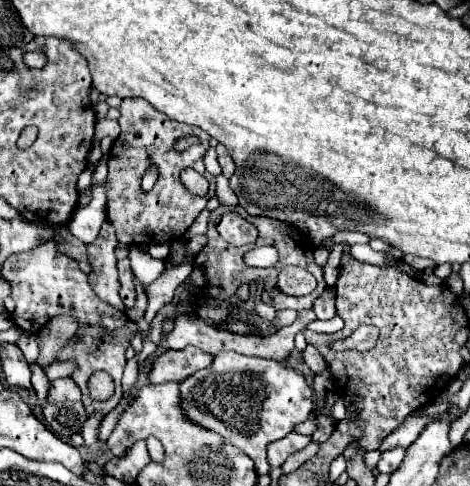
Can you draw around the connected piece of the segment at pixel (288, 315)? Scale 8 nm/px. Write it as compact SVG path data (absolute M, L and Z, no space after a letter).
M284 309L277 312L275 327L277 330L289 326L297 319L297 312L291 309Z

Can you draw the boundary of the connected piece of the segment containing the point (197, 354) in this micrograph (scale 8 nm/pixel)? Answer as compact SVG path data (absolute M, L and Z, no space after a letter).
M195 346L183 350L165 350L159 354L149 368L149 382L163 384L169 380L181 382L183 378L195 374L201 368L207 368L213 362L213 354L207 354Z

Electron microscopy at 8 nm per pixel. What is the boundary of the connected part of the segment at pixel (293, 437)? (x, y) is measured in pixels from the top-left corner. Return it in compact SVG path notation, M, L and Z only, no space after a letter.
M291 432L289 436L285 436L281 440L275 440L275 442L271 442L271 446L267 446L267 460L273 468L281 468L283 462L291 454L303 450L309 442L311 442L311 436L301 436L301 434Z

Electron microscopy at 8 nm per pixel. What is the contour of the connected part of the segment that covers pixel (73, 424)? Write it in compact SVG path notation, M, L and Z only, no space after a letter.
M57 378L51 382L47 406L43 408L45 424L53 434L69 438L79 432L87 420L81 390L71 378Z

